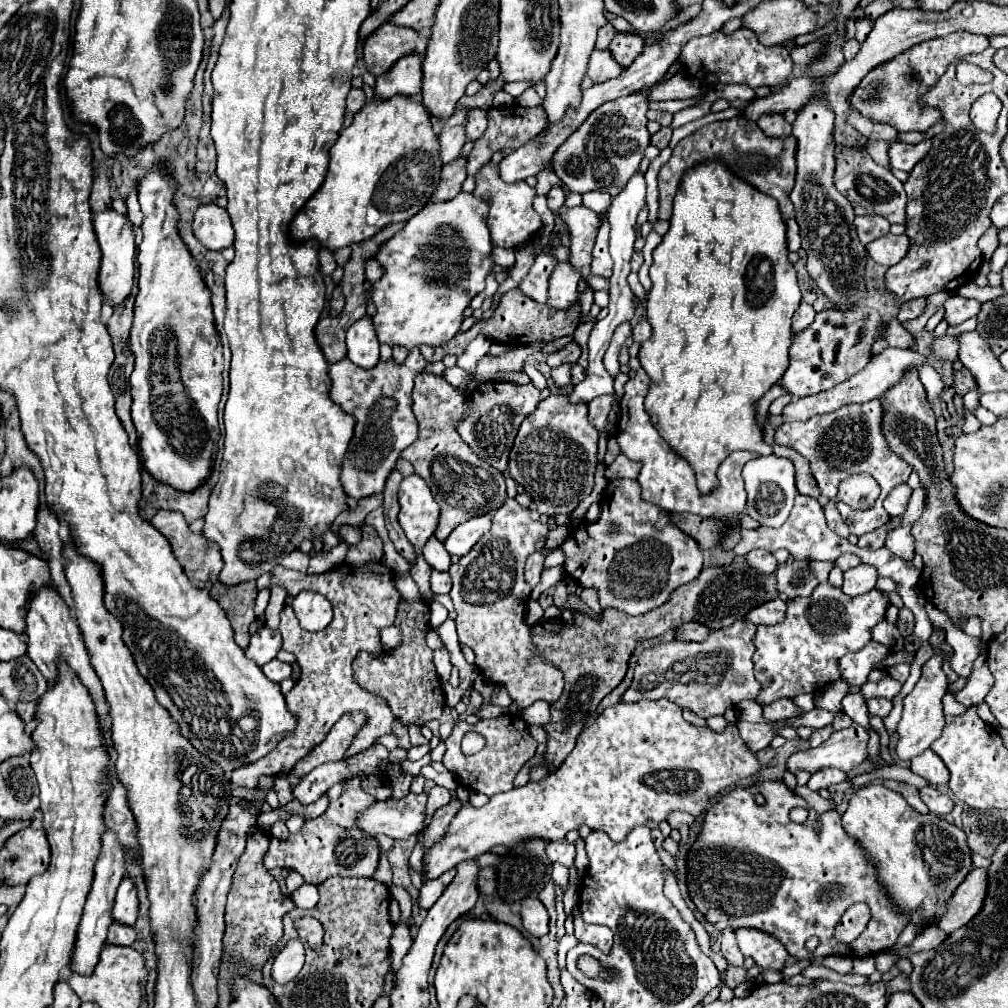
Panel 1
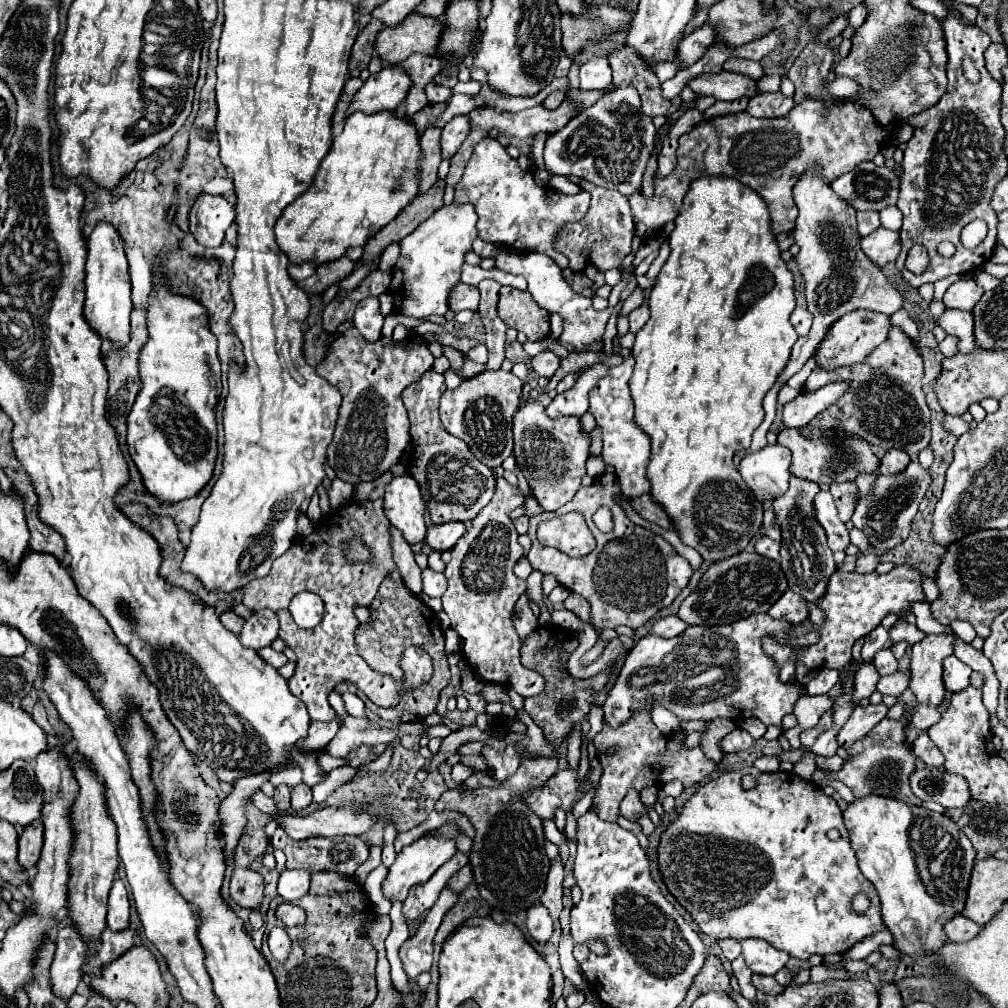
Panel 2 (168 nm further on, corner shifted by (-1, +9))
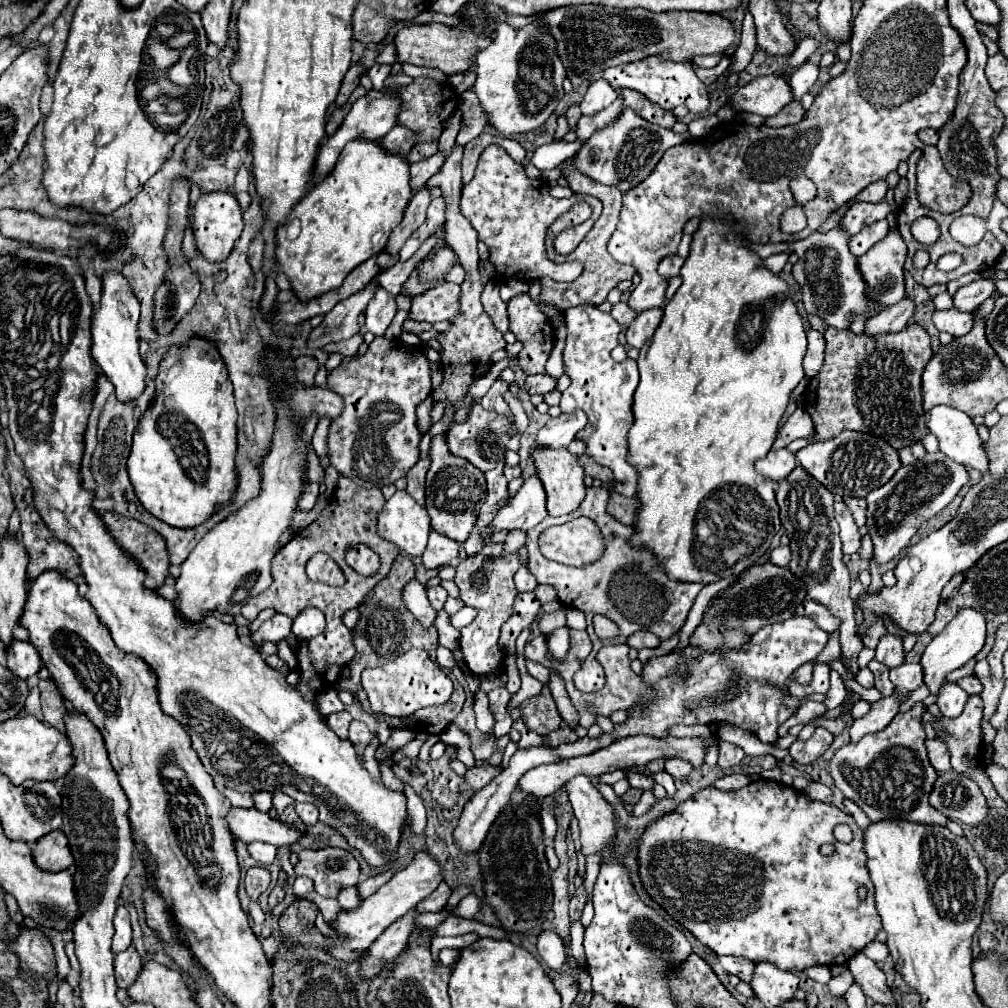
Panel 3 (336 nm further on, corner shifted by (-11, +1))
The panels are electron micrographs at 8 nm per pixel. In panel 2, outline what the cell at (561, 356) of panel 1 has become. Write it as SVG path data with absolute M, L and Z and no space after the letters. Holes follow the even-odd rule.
M545 350L545 352L537 354L537 356L531 360L531 368L533 368L539 376L551 378L551 376L555 374L555 370L559 368L559 362L561 362L561 358L559 358L555 352Z

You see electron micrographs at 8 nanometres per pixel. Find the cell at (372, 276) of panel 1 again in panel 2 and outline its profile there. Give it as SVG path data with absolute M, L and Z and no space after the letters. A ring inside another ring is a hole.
M391 244L391 246L381 254L381 260L379 260L377 270L381 270L381 272L389 272L389 270L395 266L397 256L399 256L399 244Z

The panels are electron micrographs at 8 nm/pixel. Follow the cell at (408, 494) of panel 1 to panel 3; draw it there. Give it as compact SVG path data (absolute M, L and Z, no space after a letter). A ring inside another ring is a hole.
M405 490L395 492L377 516L377 534L409 556L423 554L429 532L431 522L427 510Z

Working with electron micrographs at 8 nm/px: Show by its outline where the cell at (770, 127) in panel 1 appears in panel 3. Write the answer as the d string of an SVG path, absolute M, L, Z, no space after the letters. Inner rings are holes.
M791 102L787 104L787 108L783 108L783 112L779 112L779 116L771 116L767 118L767 126L775 126L775 128L781 128L781 126L789 126L789 124L797 124L803 120L803 114L805 110L801 108L799 102Z

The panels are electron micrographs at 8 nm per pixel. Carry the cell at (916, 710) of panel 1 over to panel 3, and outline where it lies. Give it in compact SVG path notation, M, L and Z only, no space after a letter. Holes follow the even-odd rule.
M961 608L957 616L939 632L929 646L925 648L921 656L921 666L925 670L925 686L931 690L931 694L937 696L943 678L953 672L955 668L961 668L965 662L969 662L985 644L985 616L973 608Z

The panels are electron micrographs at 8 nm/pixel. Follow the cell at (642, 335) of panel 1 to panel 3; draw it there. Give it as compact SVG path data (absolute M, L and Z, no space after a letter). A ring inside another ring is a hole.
M651 308L651 310L645 310L645 312L637 314L635 320L627 328L629 346L631 348L641 348L649 340L649 336L653 336L655 328L661 322L661 316L663 316L661 308Z

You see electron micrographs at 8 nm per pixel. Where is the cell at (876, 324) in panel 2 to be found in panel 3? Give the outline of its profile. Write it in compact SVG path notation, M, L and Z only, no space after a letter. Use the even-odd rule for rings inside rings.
M903 298L895 306L887 308L885 312L879 312L879 316L873 316L867 322L865 332L867 334L887 334L887 332L899 332L907 326L907 320L913 318L915 302L911 298Z

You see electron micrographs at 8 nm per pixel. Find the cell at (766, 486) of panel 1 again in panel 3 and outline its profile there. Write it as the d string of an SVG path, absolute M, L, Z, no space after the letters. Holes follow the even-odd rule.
M771 450L763 460L757 460L757 472L779 482L783 476L789 476L789 472L797 466L795 454L789 450Z

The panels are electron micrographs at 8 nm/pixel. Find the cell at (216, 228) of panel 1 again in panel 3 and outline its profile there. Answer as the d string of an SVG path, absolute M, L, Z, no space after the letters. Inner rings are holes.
M209 192L201 194L199 200L193 204L193 236L197 250L209 260L209 262L223 262L231 250L237 238L243 230L243 212L235 198L235 194L229 192Z

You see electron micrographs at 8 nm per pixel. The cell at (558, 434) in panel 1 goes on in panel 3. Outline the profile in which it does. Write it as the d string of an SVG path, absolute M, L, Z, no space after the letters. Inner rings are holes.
M535 448L533 458L547 492L549 516L565 516L577 510L585 498L585 472L579 466L577 458L571 456L567 448Z

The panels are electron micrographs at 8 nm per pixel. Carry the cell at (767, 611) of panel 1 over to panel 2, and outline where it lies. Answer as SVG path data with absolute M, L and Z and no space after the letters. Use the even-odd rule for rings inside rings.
M785 592L767 612L771 618L779 618L791 624L799 624L801 620L805 620L809 616L805 600L801 600L801 596L797 596L795 592Z

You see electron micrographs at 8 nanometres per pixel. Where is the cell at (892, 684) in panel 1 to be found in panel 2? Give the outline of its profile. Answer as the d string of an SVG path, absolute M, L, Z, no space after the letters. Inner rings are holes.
M891 650L877 652L875 658L873 658L873 664L875 664L879 676L889 676L889 674L895 674L897 672L897 660L891 654Z

